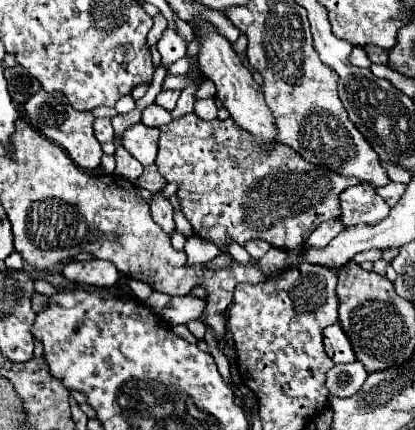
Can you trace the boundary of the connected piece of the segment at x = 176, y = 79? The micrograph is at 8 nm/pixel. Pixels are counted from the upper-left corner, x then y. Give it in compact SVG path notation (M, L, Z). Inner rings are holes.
M196 66L196 70L190 74L190 76L186 76L186 78L182 78L182 76L168 74L166 78L164 78L164 84L162 84L162 90L182 90L184 86L188 86L196 76L200 74L200 70L198 70L198 66Z

